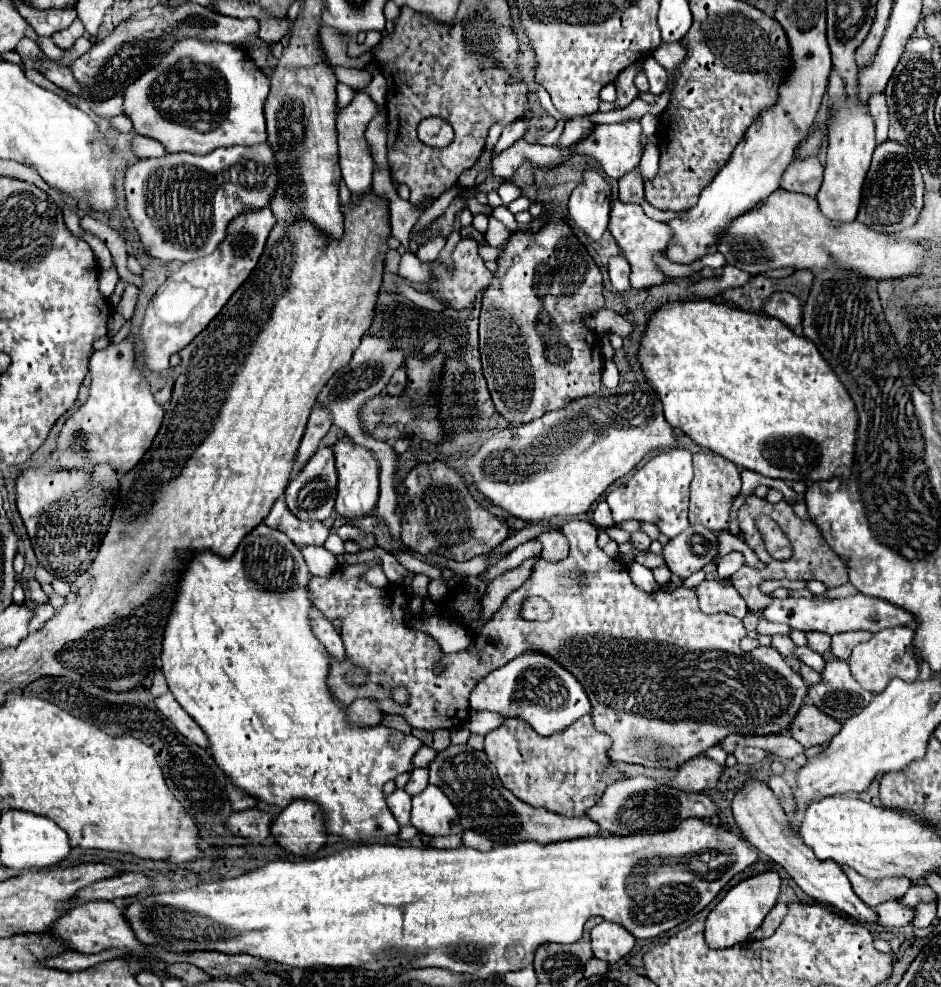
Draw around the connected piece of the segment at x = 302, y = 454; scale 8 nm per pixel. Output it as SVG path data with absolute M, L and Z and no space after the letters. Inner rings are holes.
M313 408L309 422L307 422L307 428L305 428L305 434L303 434L303 440L299 444L297 456L295 456L295 468L291 472L291 480L295 480L299 470L315 454L315 448L319 448L319 442L327 434L329 426L331 426L331 416L327 416L327 412L319 412L319 408Z

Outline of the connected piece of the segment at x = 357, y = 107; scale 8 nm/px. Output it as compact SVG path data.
M355 92L355 98L349 106L345 106L337 114L337 130L339 130L339 164L341 164L341 174L351 190L353 196L363 196L371 192L371 172L373 172L373 160L371 152L367 150L367 140L363 136L367 124L373 120L375 114L379 114L383 106L375 104L373 98L367 92Z

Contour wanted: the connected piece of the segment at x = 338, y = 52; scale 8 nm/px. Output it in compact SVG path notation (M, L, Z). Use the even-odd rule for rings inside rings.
M327 26L319 28L319 46L331 66L345 66L345 68L365 68L367 66L367 60L355 60L347 56L345 38L337 34L333 28L327 28Z

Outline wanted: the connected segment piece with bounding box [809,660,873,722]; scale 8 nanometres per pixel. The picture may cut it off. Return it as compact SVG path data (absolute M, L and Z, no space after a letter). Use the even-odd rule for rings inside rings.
M843 660L827 662L821 674L821 682L809 688L809 698L825 714L845 722L847 718L859 714L873 698L873 694L851 676L849 664Z

